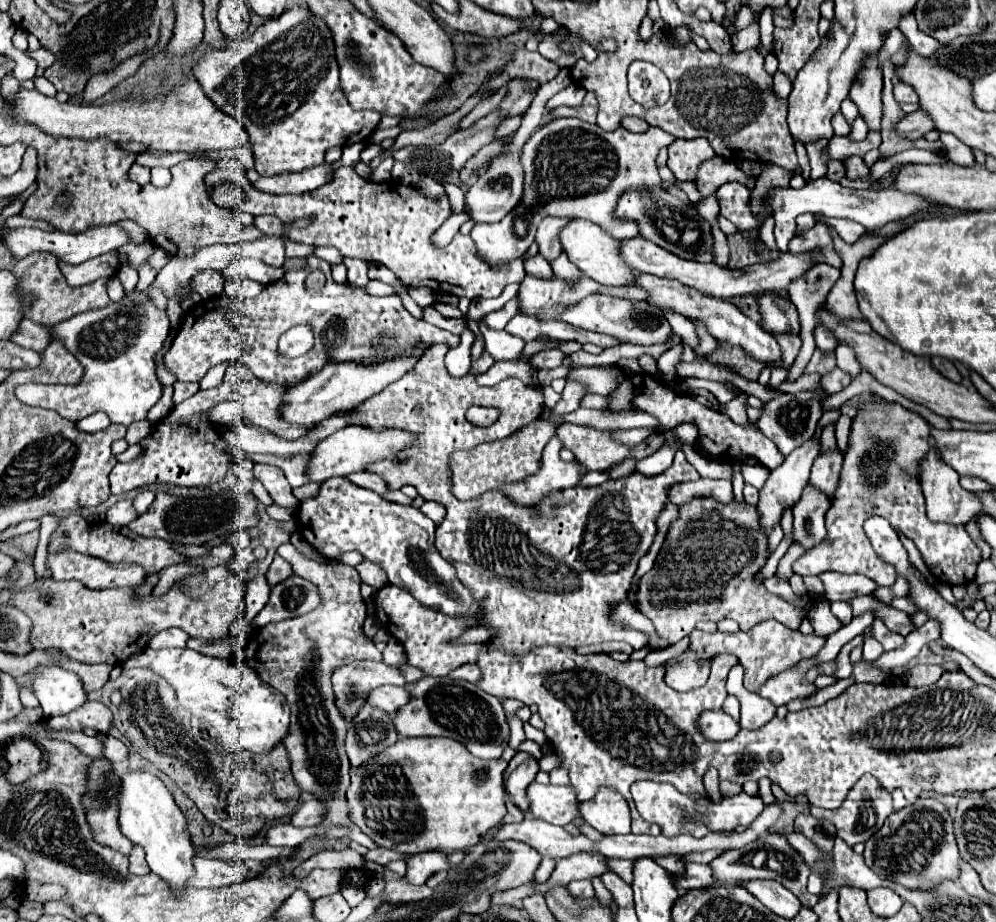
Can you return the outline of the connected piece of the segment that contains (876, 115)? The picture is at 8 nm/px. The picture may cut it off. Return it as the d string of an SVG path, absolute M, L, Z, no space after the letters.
M878 55L866 57L862 69L856 75L850 91L852 101L856 101L860 115L870 129L880 129L882 117L882 71L878 71Z

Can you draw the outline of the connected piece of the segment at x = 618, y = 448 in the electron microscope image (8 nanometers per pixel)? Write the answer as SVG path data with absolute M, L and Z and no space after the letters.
M566 423L566 425L562 425L562 427L558 429L558 437L562 439L564 447L568 447L568 449L574 453L574 457L576 457L580 463L584 463L590 471L608 471L608 469L612 469L614 465L618 465L618 463L620 463L622 459L626 459L626 457L634 457L636 461L640 461L640 459L644 459L644 457L656 453L656 451L666 443L664 433L654 433L654 435L650 435L646 441L638 443L636 447L626 447L624 443L620 443L620 441L616 441L616 439L612 437L612 431L598 431L598 429L584 427L584 425L576 425L576 423Z

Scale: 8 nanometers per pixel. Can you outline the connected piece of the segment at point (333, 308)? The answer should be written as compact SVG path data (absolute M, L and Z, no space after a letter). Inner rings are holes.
M316 255L306 257L306 269L298 269L298 271L286 271L278 281L268 283L260 295L256 295L254 299L238 299L232 301L226 295L220 297L212 297L212 299L204 299L196 305L192 305L186 313L184 313L184 321L180 327L180 333L176 335L172 349L166 353L166 365L168 369L178 377L178 381L200 381L210 367L222 363L222 361L244 361L262 381L272 381L272 383L280 383L280 385L298 385L304 379L308 379L310 375L314 375L316 371L320 371L328 361L380 361L380 357L394 357L400 355L404 351L410 351L410 347L418 341L424 343L448 343L452 347L456 347L456 335L438 329L422 319L412 317L404 307L400 297L390 295L390 297L370 297L366 295L364 289L352 289L346 283L334 283L330 277L330 271L326 269L326 285L322 291L312 293L304 287L304 279L306 275L314 269L314 261L324 261L318 259ZM298 323L310 323L316 335L316 343L314 347L298 357L298 359L284 359L278 353L278 339L284 331L288 331L292 325Z

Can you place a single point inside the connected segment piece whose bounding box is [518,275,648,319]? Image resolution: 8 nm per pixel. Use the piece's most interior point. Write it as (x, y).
(544, 298)

